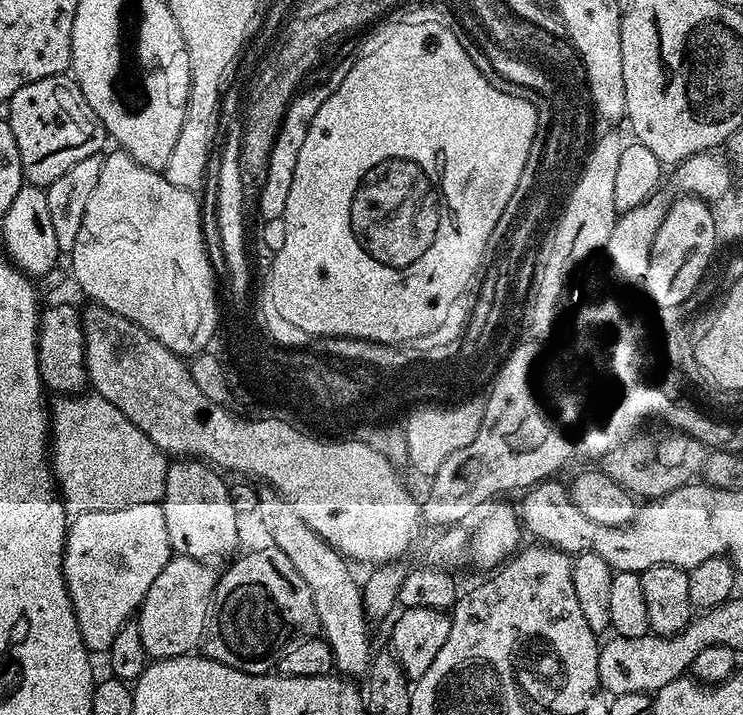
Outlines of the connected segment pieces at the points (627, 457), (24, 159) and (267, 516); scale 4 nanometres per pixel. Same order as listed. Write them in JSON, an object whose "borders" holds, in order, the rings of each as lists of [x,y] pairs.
{"borders":[[[[683,434],[670,436],[672,437],[655,447],[650,444],[646,446],[636,444],[632,440],[618,446],[601,457],[600,470],[632,495],[644,500],[656,499],[673,492],[674,489],[691,483],[703,471],[708,450],[690,436]]],[[[61,74],[38,79],[16,90],[7,101],[6,119],[14,134],[25,181],[47,188],[70,166],[101,151],[106,133],[98,114],[90,110],[78,82]]],[[[261,485],[256,491],[256,496],[256,510],[261,515],[261,521],[270,535],[273,547],[286,554],[291,565],[298,570],[298,574],[301,574],[310,587],[317,625],[323,639],[331,646],[335,669],[350,678],[363,677],[372,659],[368,634],[370,624],[364,612],[363,589],[350,572],[349,561],[325,543],[317,532],[310,530],[306,522],[298,517],[294,506],[290,505],[275,488]]]]}

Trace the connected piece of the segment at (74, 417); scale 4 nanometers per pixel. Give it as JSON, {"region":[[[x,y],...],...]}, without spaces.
{"region":[[[64,394],[53,399],[56,401],[51,401],[50,404],[50,463],[65,508],[68,509],[69,513],[75,514],[77,512],[97,512],[98,510],[122,510],[126,506],[138,506],[142,502],[160,503],[164,499],[164,487],[166,486],[166,474],[169,465],[165,453],[156,448],[154,442],[150,442],[150,438],[146,438],[146,434],[142,434],[142,430],[138,430],[138,426],[134,426],[134,422],[130,422],[130,418],[126,418],[126,414],[122,414],[122,410],[118,410],[110,402],[106,402],[106,398],[95,394],[84,395]]]}

